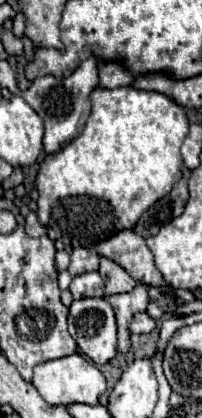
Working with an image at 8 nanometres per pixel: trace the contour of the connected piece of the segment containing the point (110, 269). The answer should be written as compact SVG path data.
M102 258L100 260L100 276L104 276L104 284L106 284L106 296L112 294L122 294L122 292L130 292L136 286L136 280L116 262Z

